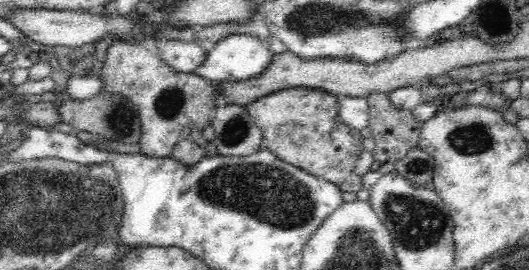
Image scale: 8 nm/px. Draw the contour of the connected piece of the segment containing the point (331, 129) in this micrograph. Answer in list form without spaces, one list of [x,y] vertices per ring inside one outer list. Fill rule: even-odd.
[[[298,86],[272,92],[245,106],[263,133],[265,149],[285,163],[337,185],[354,173],[355,163],[365,149],[360,132],[342,122],[339,107],[339,97]]]

